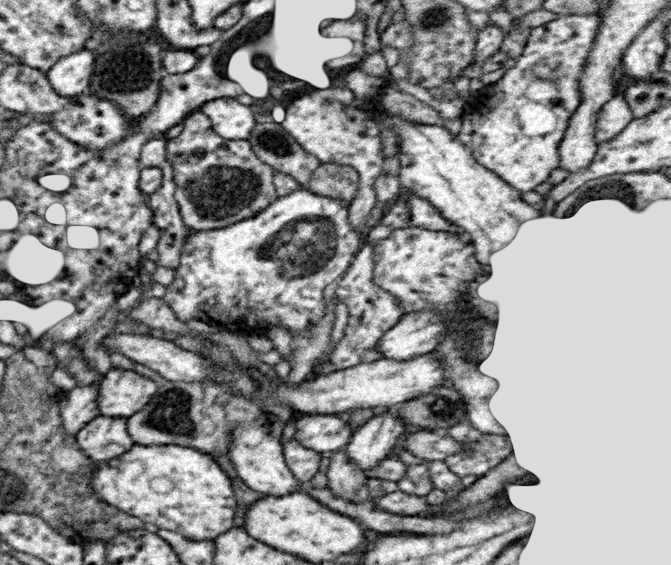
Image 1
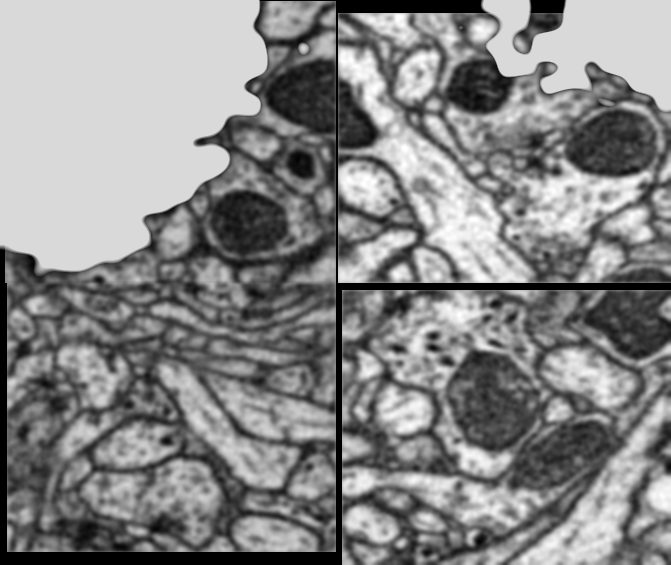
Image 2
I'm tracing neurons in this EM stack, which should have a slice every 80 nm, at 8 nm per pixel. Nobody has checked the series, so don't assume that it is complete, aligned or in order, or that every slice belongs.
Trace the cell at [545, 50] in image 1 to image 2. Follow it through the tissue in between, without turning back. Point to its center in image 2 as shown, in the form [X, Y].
[610, 160]

